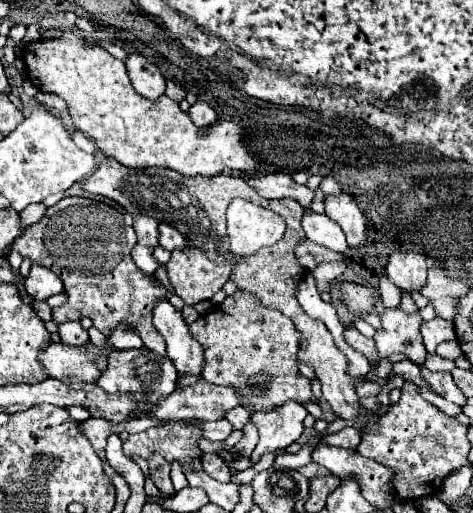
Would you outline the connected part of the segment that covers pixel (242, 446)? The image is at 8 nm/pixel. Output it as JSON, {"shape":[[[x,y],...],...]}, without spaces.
{"shape":[[[248,423],[242,429],[242,433],[244,433],[242,439],[228,451],[232,455],[232,459],[234,459],[234,469],[236,471],[246,471],[246,469],[254,467],[254,463],[250,461],[250,457],[252,457],[252,451],[256,447],[256,435],[258,435],[258,431],[256,431],[256,427],[252,427]]]}

